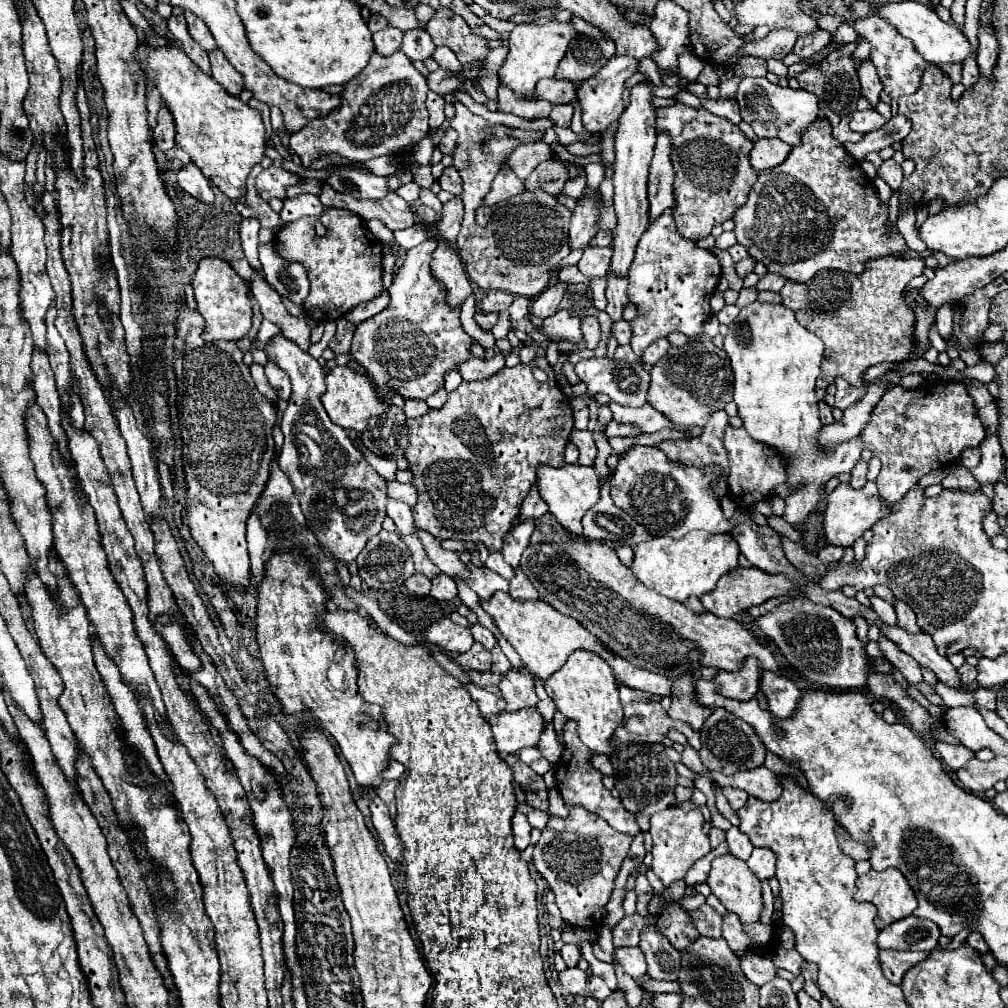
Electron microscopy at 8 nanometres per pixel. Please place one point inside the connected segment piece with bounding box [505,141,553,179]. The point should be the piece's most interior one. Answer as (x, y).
(525, 158)

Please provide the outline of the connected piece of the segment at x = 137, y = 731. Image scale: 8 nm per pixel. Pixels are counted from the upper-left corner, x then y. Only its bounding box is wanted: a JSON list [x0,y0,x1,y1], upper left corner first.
[93,637,167,783]

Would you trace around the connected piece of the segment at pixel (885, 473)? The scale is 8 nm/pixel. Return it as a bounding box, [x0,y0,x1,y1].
[859,381,985,503]

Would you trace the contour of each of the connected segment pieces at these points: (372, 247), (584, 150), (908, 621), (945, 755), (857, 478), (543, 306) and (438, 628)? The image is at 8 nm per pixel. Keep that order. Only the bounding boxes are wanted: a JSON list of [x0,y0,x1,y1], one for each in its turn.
[[273,207,383,321],[567,142,601,156],[895,601,921,633],[935,742,975,771],[849,461,867,489],[533,281,569,319],[427,617,475,653]]

